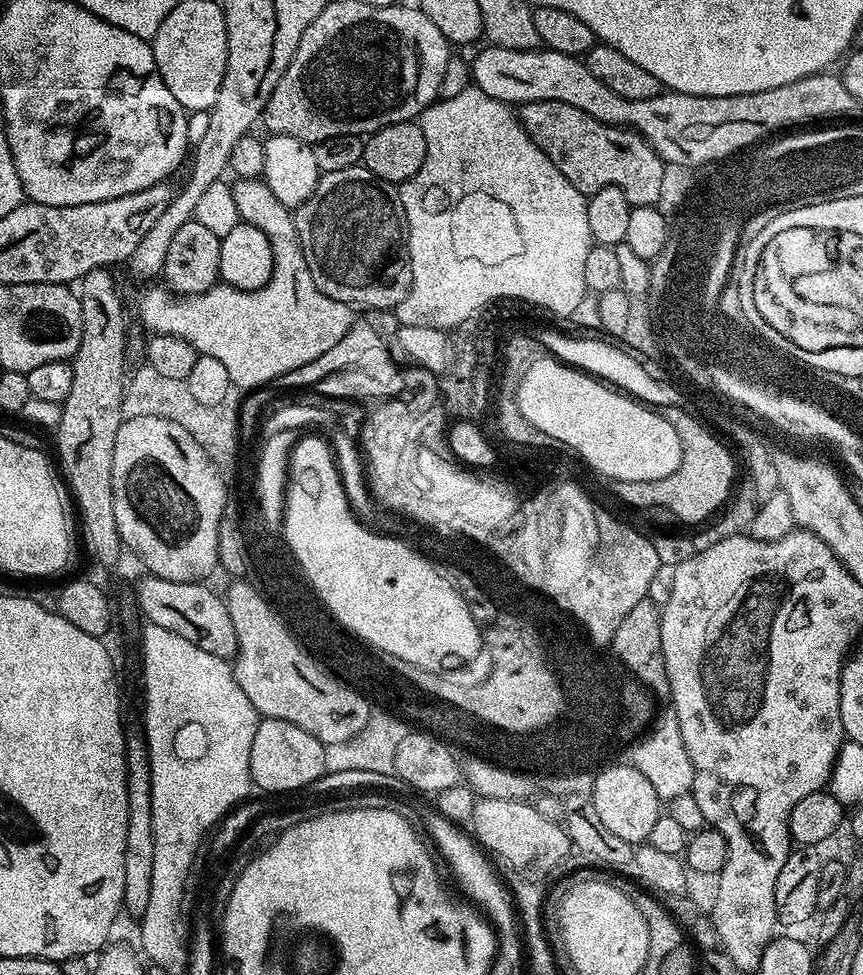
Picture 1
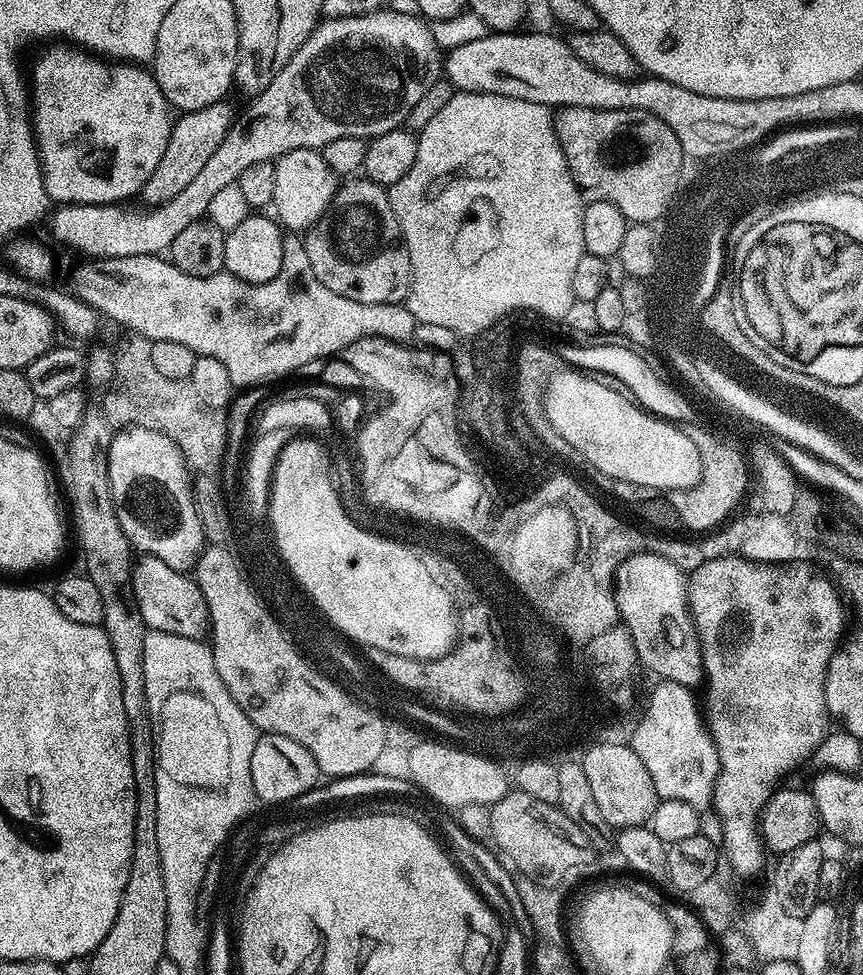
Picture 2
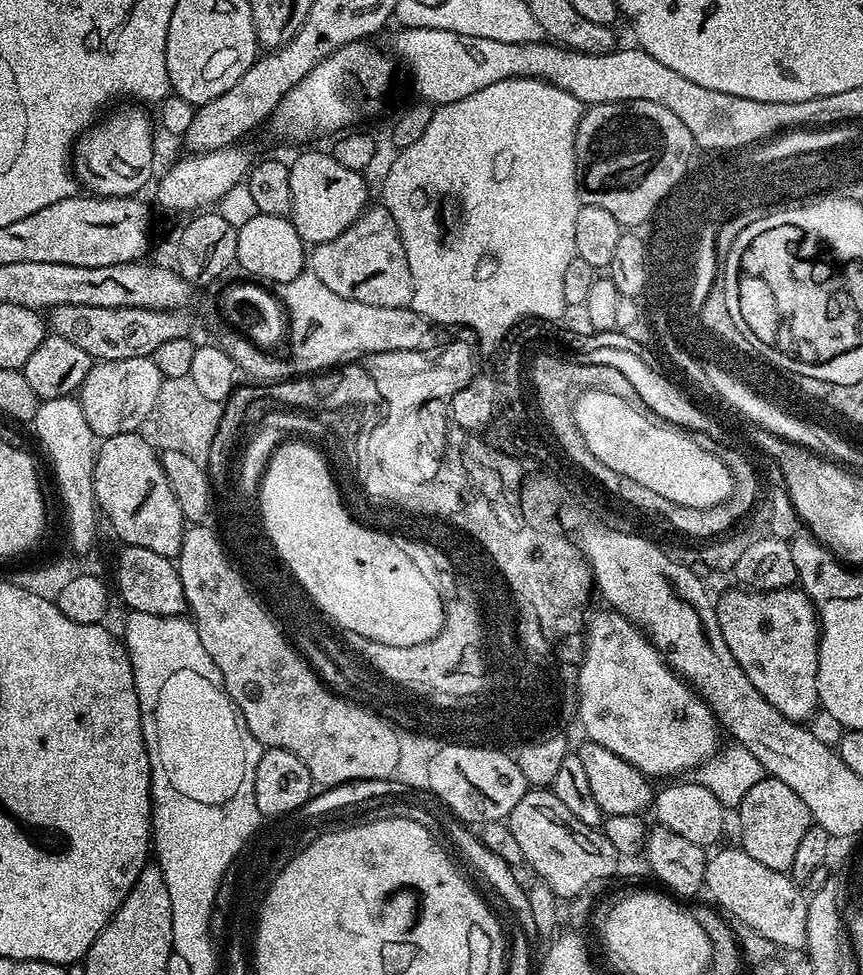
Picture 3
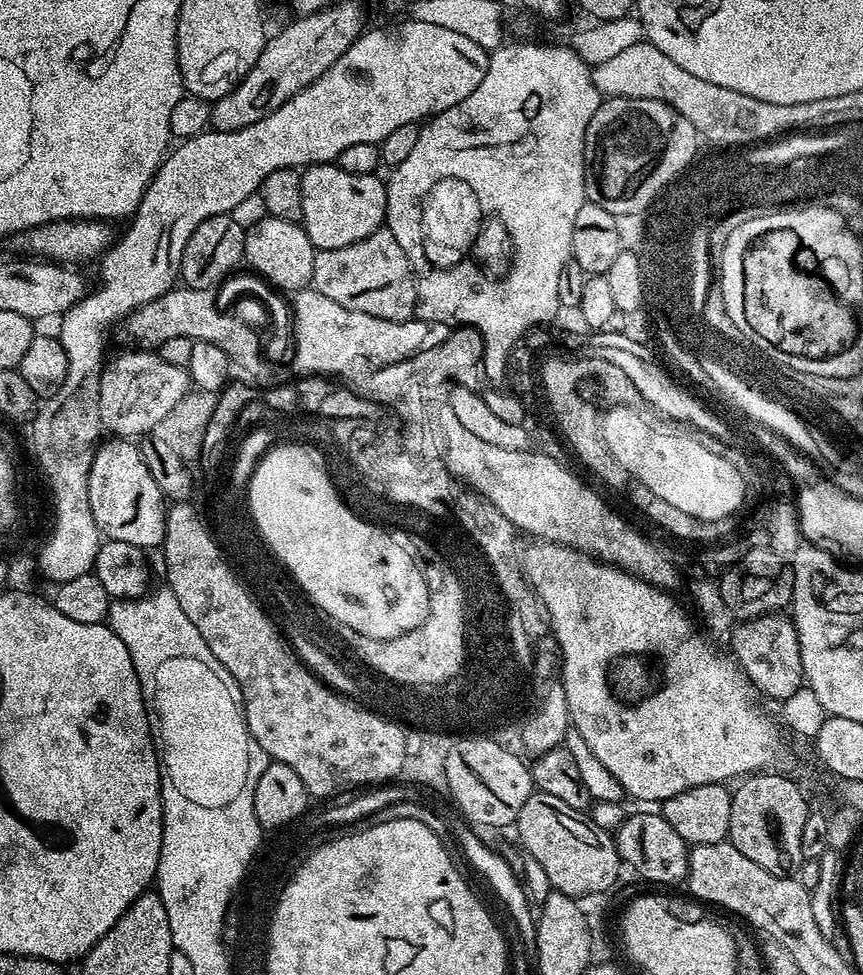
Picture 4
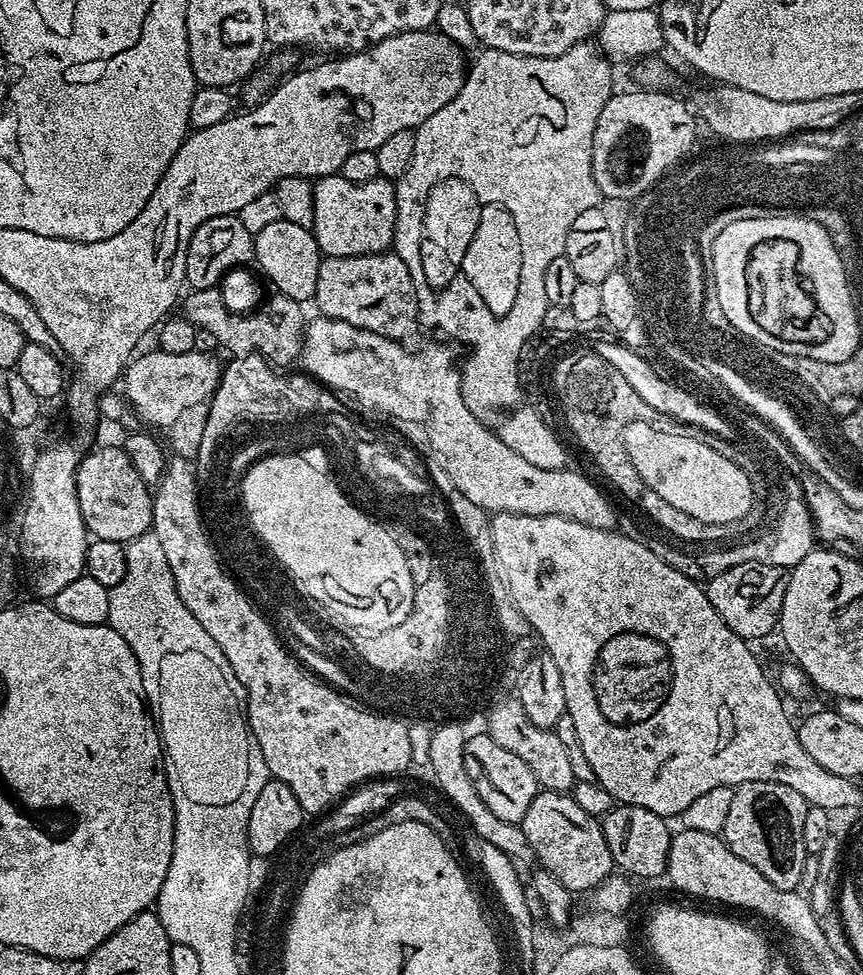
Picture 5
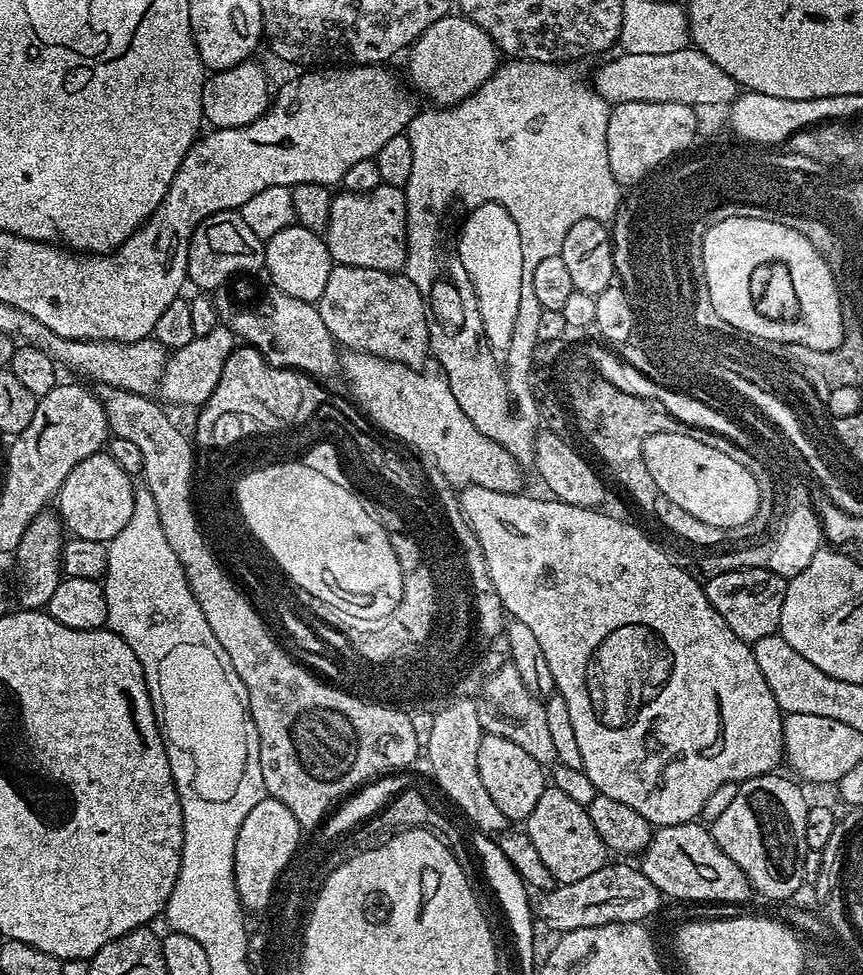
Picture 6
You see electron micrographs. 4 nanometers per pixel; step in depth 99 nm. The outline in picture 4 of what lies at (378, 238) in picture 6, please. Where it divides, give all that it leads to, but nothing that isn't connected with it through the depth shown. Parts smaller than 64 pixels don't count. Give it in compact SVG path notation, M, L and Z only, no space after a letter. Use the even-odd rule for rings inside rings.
M335 162L309 164L300 172L302 227L318 250L350 246L385 227L387 183L376 174L346 174Z

